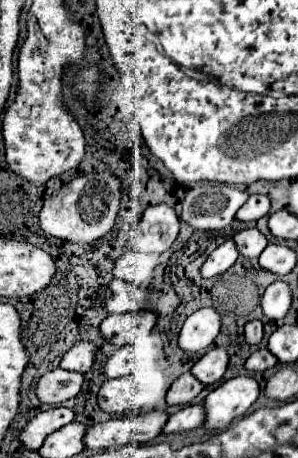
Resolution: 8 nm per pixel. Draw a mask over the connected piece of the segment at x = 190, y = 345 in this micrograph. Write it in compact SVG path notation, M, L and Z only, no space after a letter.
M203 307L187 317L179 333L179 349L185 353L197 353L207 349L221 331L221 313L215 307Z

